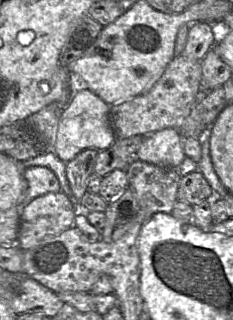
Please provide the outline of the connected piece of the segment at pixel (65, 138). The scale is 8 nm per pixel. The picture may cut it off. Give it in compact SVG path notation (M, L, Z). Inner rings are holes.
M83 89L74 93L68 104L59 111L58 129L52 151L67 163L83 150L108 149L116 139L110 121L110 106L91 90Z

